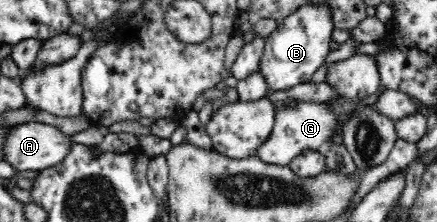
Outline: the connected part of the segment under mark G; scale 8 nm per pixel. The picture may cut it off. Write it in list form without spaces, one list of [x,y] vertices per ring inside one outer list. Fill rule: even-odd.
[[[325,103],[294,104],[297,109],[279,109],[275,113],[275,127],[271,137],[263,142],[258,149],[258,156],[265,162],[273,165],[289,165],[291,161],[303,153],[305,149],[325,151],[329,141],[336,135],[336,115],[330,111]]]

